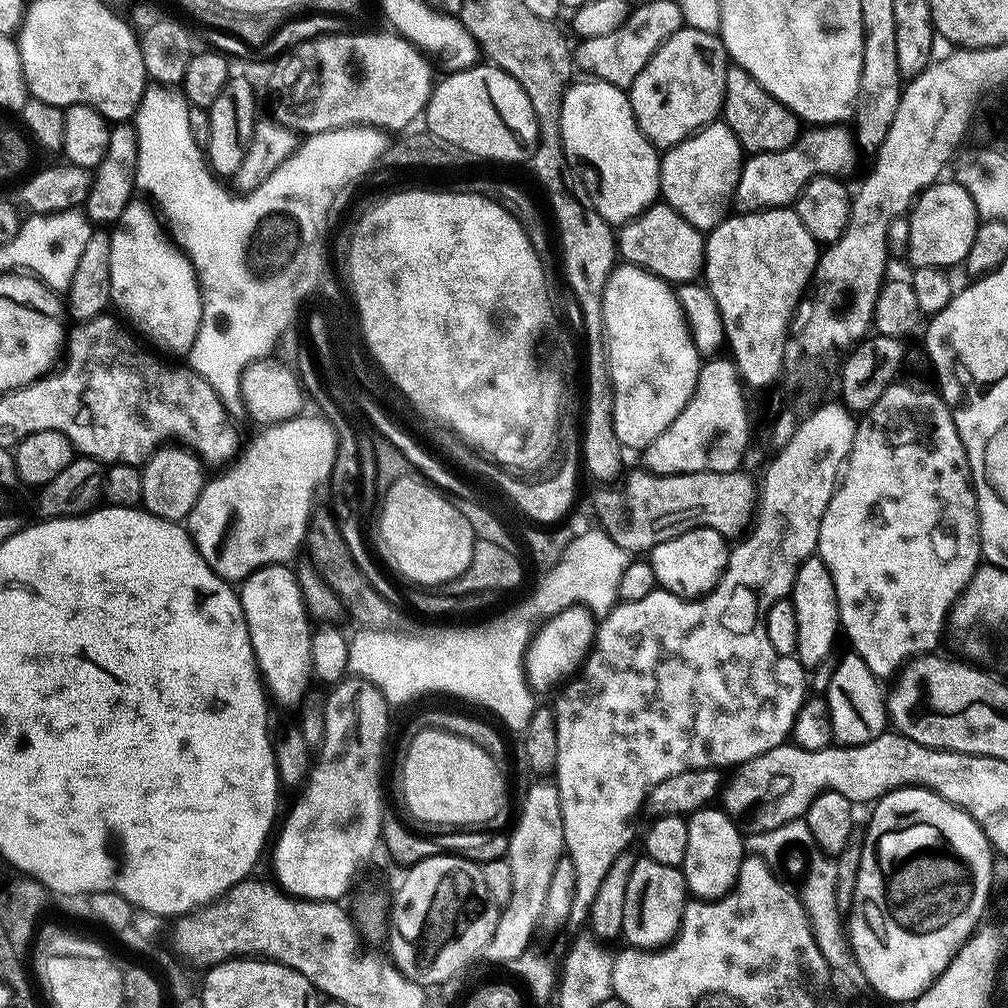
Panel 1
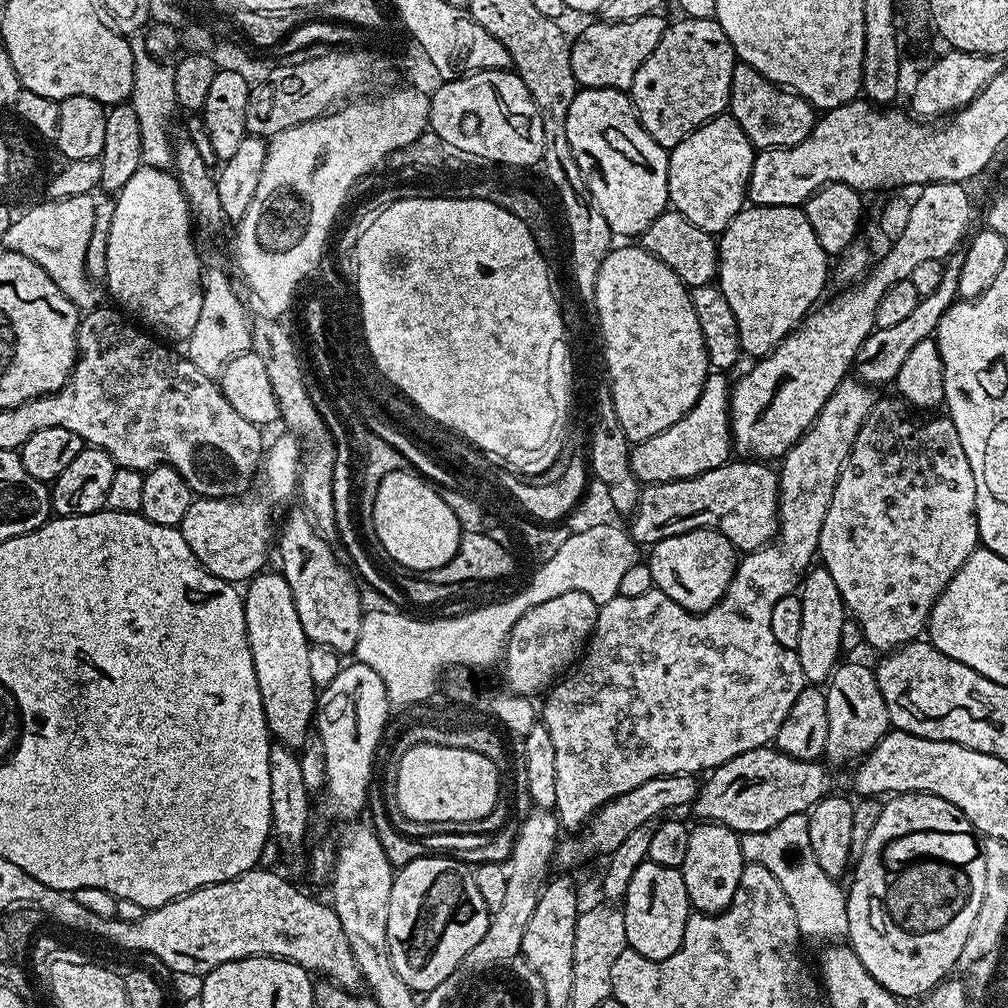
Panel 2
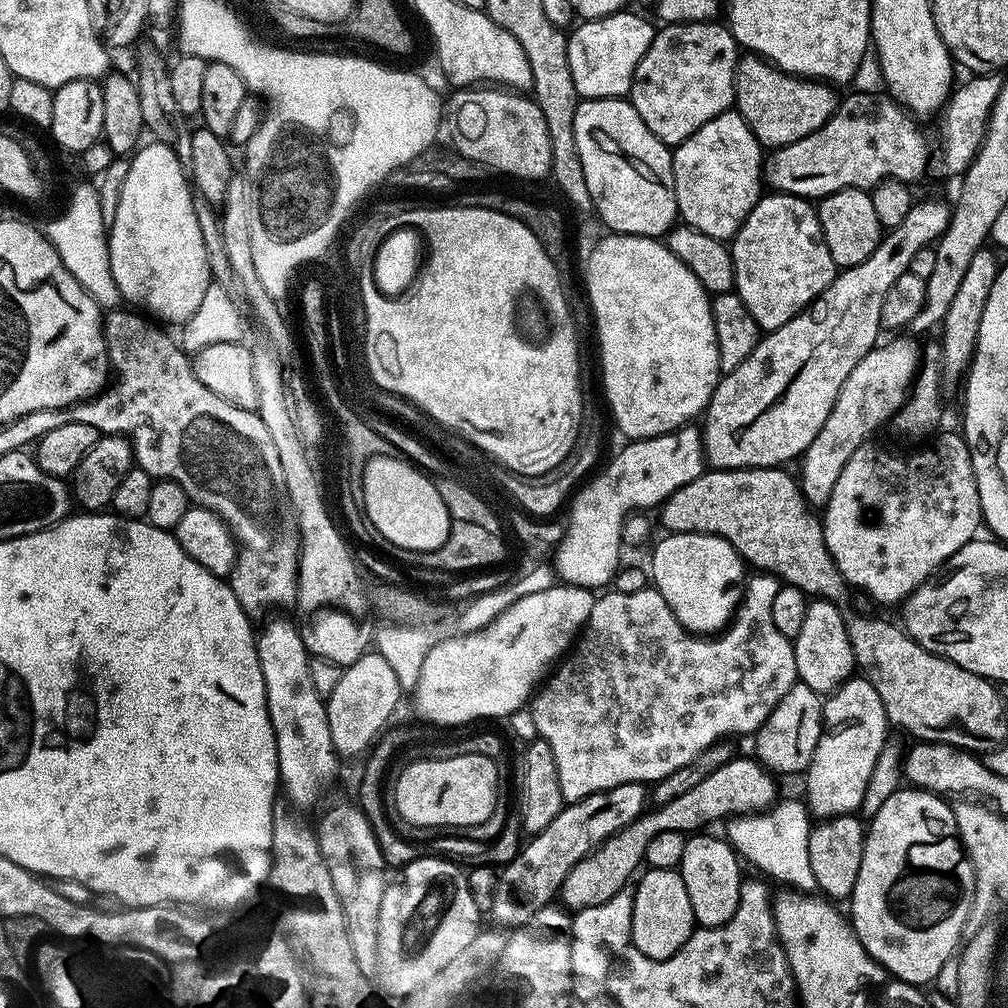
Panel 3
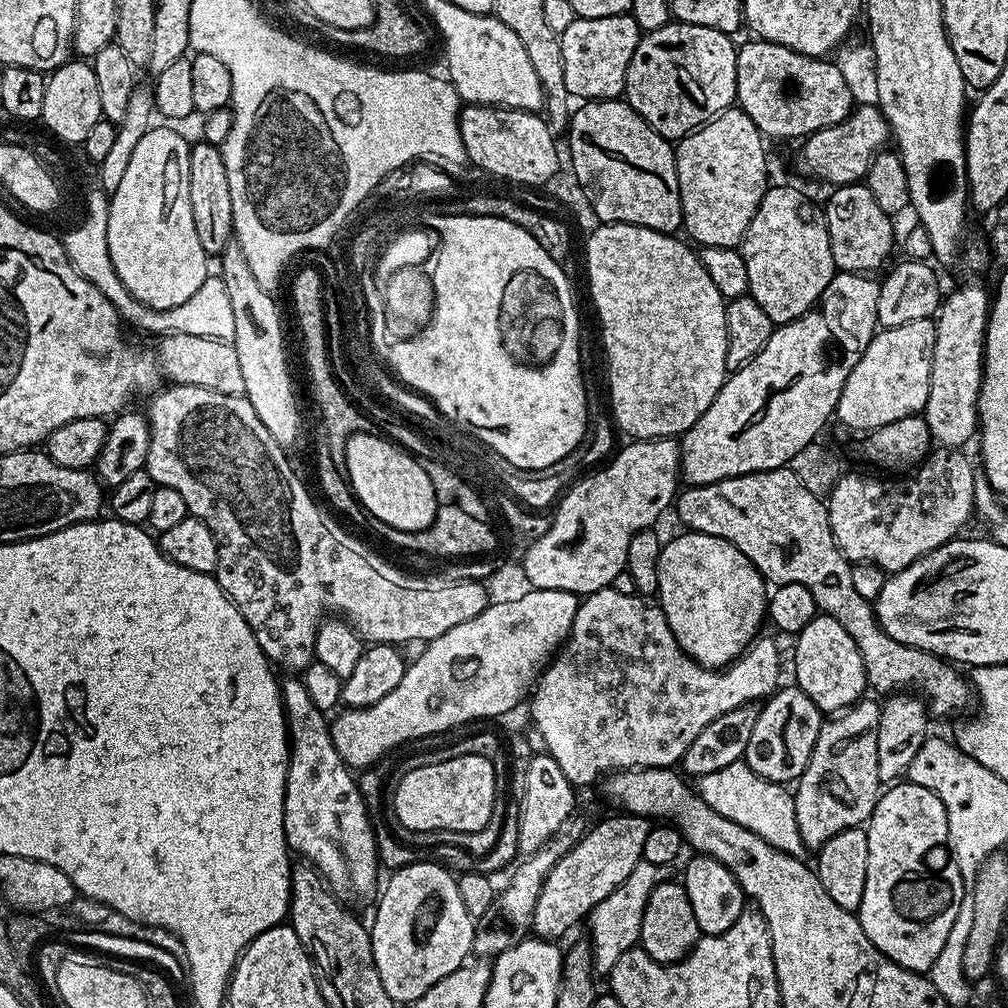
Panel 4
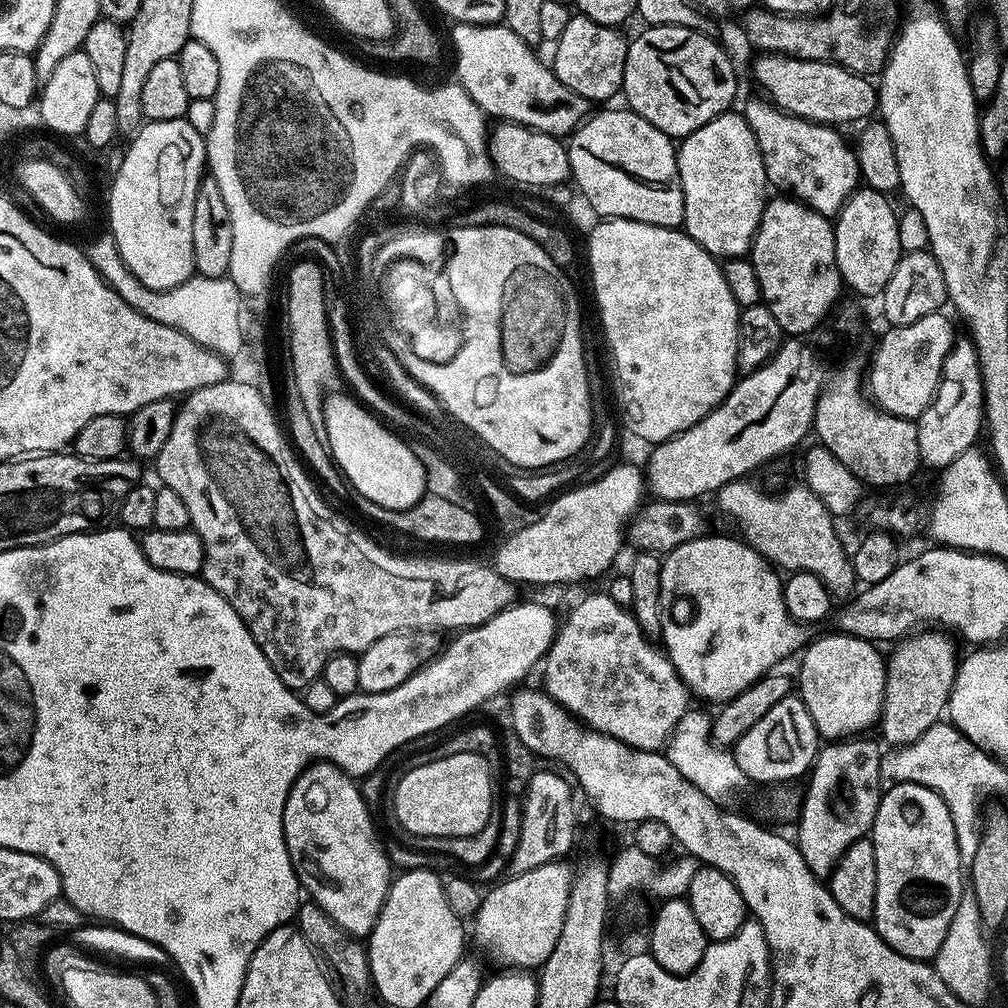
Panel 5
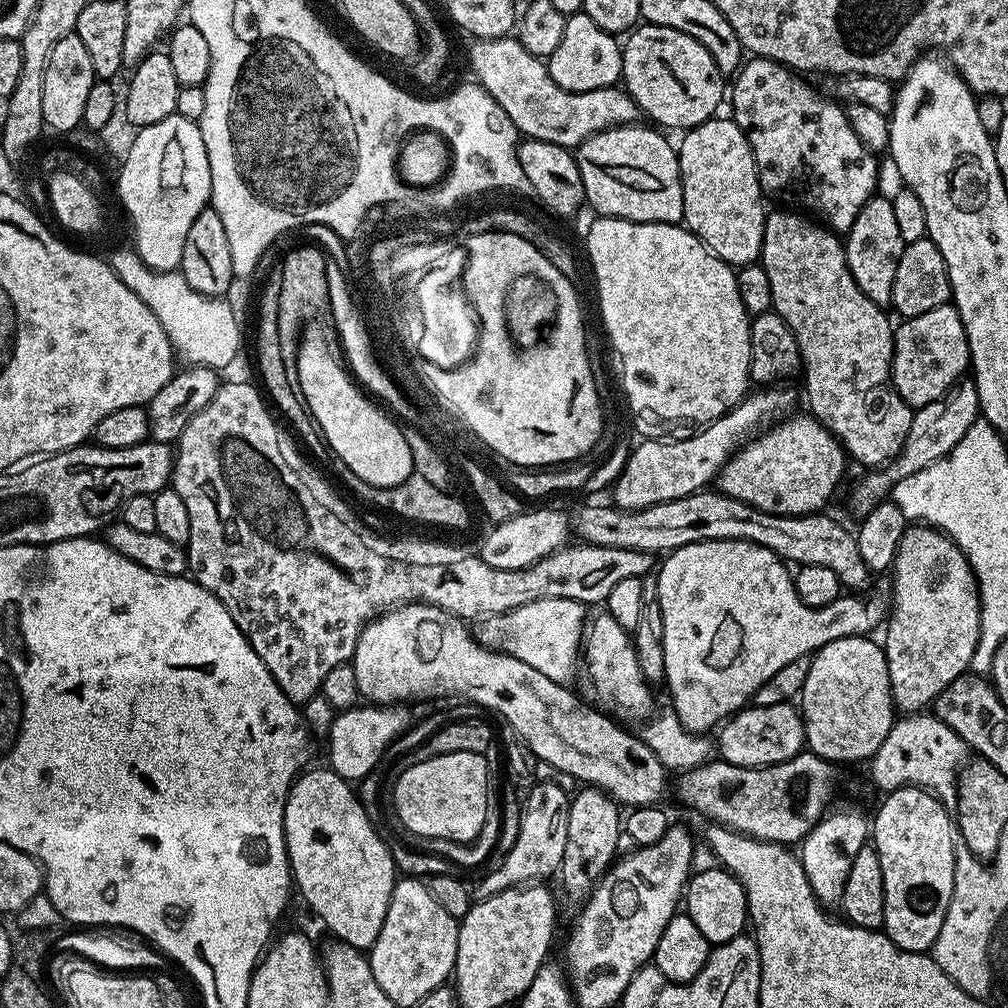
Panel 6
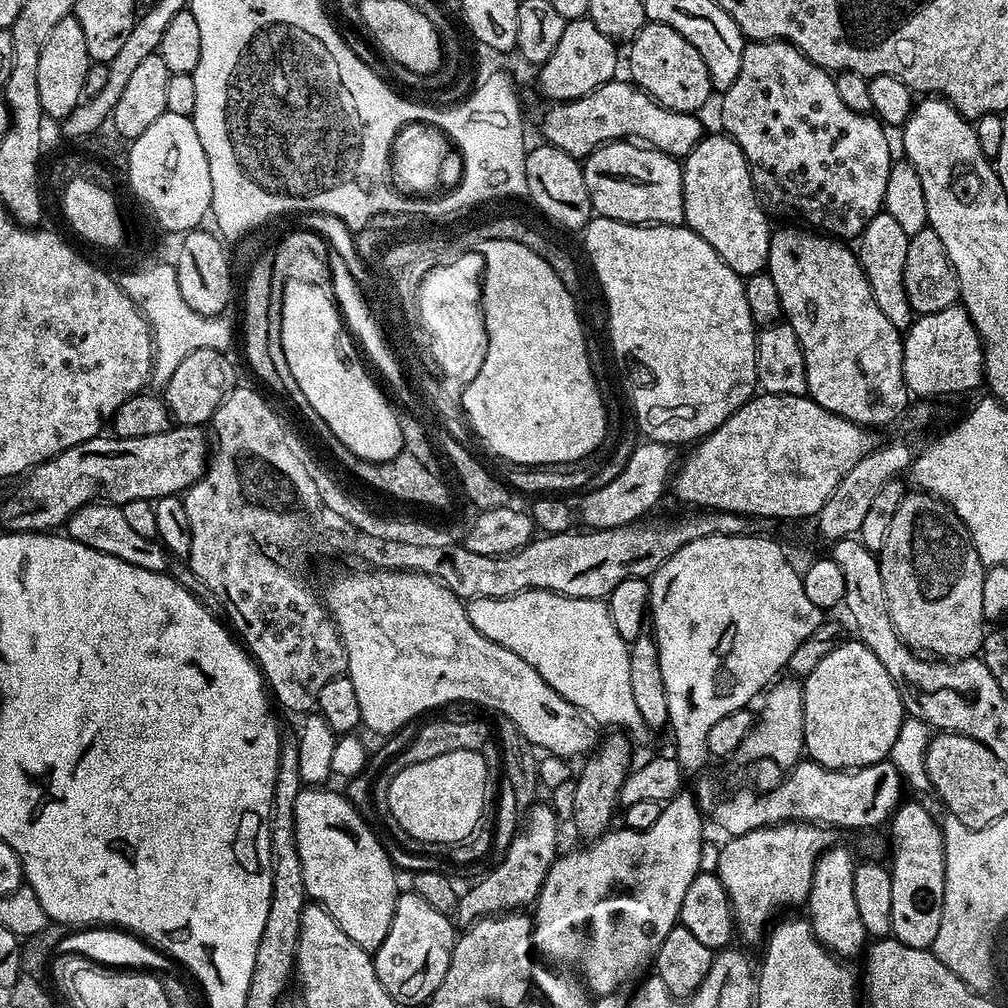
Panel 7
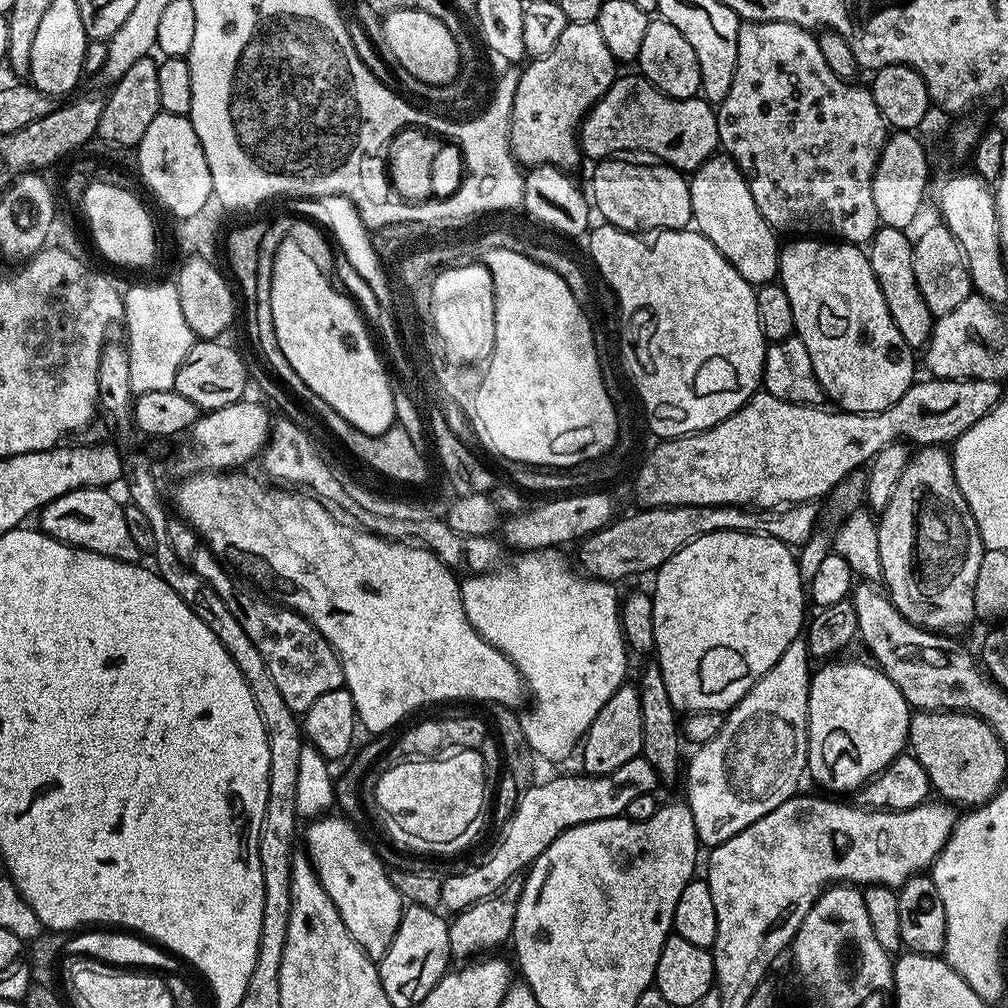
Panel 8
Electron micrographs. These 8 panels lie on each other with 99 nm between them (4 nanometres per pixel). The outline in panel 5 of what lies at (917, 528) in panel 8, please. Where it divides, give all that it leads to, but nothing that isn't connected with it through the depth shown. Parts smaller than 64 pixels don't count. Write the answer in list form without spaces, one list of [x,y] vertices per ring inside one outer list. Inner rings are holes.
[[[917,630],[893,647],[897,648],[886,660],[884,701],[878,721],[879,739],[885,745],[893,749],[906,747],[921,738],[930,727],[941,723],[956,677],[955,643],[957,641],[947,631]]]

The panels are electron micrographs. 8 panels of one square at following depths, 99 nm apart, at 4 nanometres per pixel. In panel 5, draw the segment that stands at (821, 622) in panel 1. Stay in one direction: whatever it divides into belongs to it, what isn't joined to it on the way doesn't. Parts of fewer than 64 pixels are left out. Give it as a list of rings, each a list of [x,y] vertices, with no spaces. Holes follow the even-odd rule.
[[[847,634],[835,635],[820,636],[817,640],[815,637],[799,657],[798,695],[806,710],[810,710],[818,734],[828,742],[859,737],[879,721],[886,671],[885,657],[880,657],[876,649],[879,647],[873,641]]]

